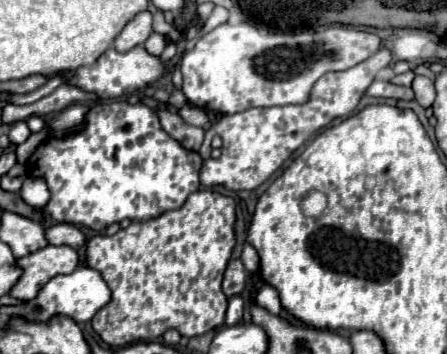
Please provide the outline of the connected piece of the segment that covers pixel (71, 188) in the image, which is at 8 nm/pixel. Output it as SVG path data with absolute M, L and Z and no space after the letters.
M109 101L91 107L87 113L87 127L67 139L49 139L35 149L27 161L27 175L45 179L49 187L49 201L41 209L51 219L59 223L83 225L93 231L103 231L105 227L119 223L123 219L145 223L157 219L165 211L173 211L185 203L185 199L199 189L199 169L203 161L197 151L181 147L171 139L159 119L157 111L149 105L125 105L125 101Z

